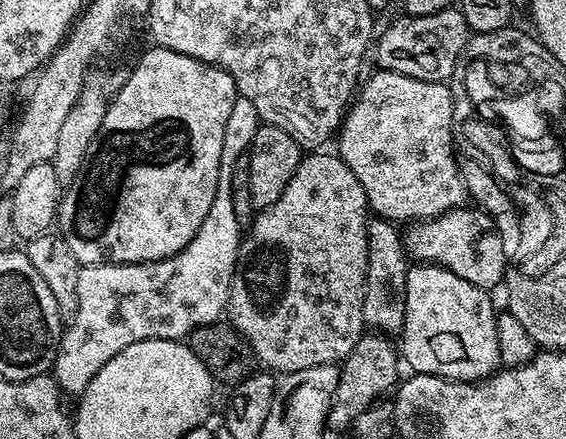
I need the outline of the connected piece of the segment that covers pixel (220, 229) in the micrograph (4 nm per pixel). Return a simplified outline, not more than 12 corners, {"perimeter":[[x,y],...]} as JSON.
{"perimeter":[[236,97],[214,204],[184,250],[80,266],[54,377],[83,394],[122,348],[225,313],[232,177],[261,124]]}

